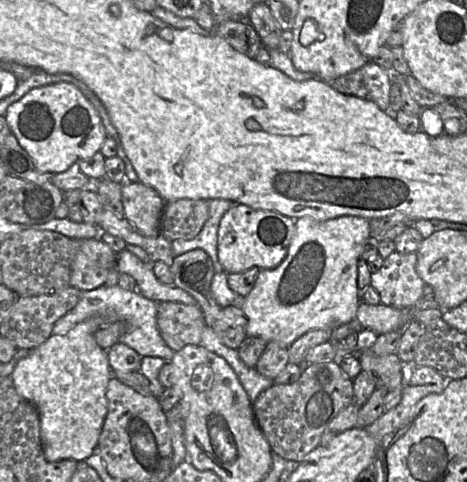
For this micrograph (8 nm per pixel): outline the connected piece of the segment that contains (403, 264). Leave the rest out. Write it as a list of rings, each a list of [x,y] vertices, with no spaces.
[[[393,251],[382,266],[371,273],[370,286],[379,294],[380,303],[399,310],[412,309],[425,283],[416,272],[417,254]]]

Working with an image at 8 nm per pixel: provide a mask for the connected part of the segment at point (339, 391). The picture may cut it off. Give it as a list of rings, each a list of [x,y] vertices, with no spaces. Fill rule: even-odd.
[[[332,360],[309,364],[291,384],[273,384],[265,389],[253,402],[253,411],[272,452],[286,461],[299,463],[320,445],[327,425],[352,402],[353,380]]]

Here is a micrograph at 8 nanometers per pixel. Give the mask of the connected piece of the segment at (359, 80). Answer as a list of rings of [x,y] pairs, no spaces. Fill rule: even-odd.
[[[370,61],[361,68],[328,81],[340,93],[374,102],[382,111],[390,112],[390,88],[393,73]]]

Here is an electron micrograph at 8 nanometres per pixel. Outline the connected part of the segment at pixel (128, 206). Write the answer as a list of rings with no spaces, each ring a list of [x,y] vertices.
[[[127,182],[121,189],[124,218],[147,237],[160,235],[160,218],[165,200],[143,183]]]

